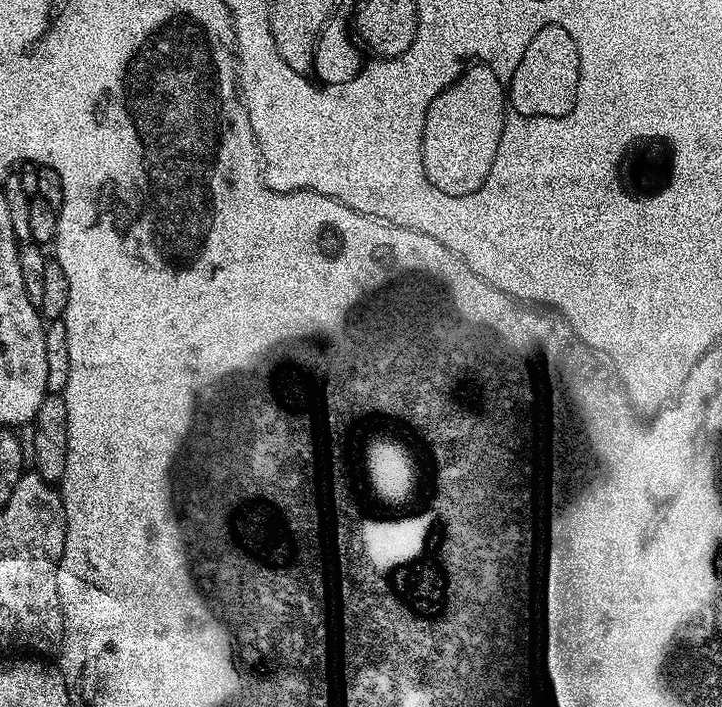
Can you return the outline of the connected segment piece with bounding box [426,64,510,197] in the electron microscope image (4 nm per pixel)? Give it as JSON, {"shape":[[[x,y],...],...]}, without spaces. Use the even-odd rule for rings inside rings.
{"shape":[[[475,64],[463,70],[462,84],[454,90],[446,92],[442,98],[436,98],[436,104],[428,116],[426,128],[426,164],[434,178],[434,184],[443,193],[454,197],[462,197],[466,191],[466,178],[462,184],[462,174],[466,174],[466,164],[469,164],[469,147],[478,143],[472,132],[480,132],[483,138],[495,138],[499,134],[496,129],[505,128],[510,106],[510,98],[503,90],[503,84],[498,78],[495,68],[489,64]]]}

